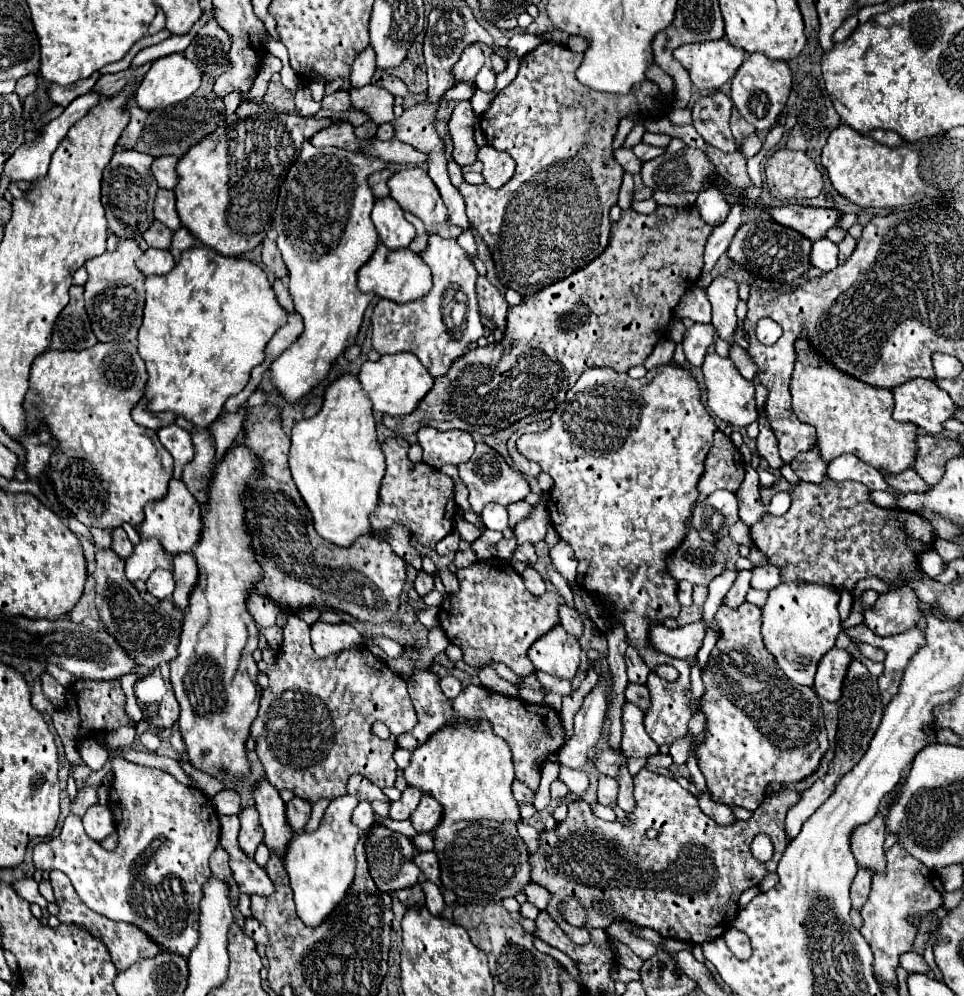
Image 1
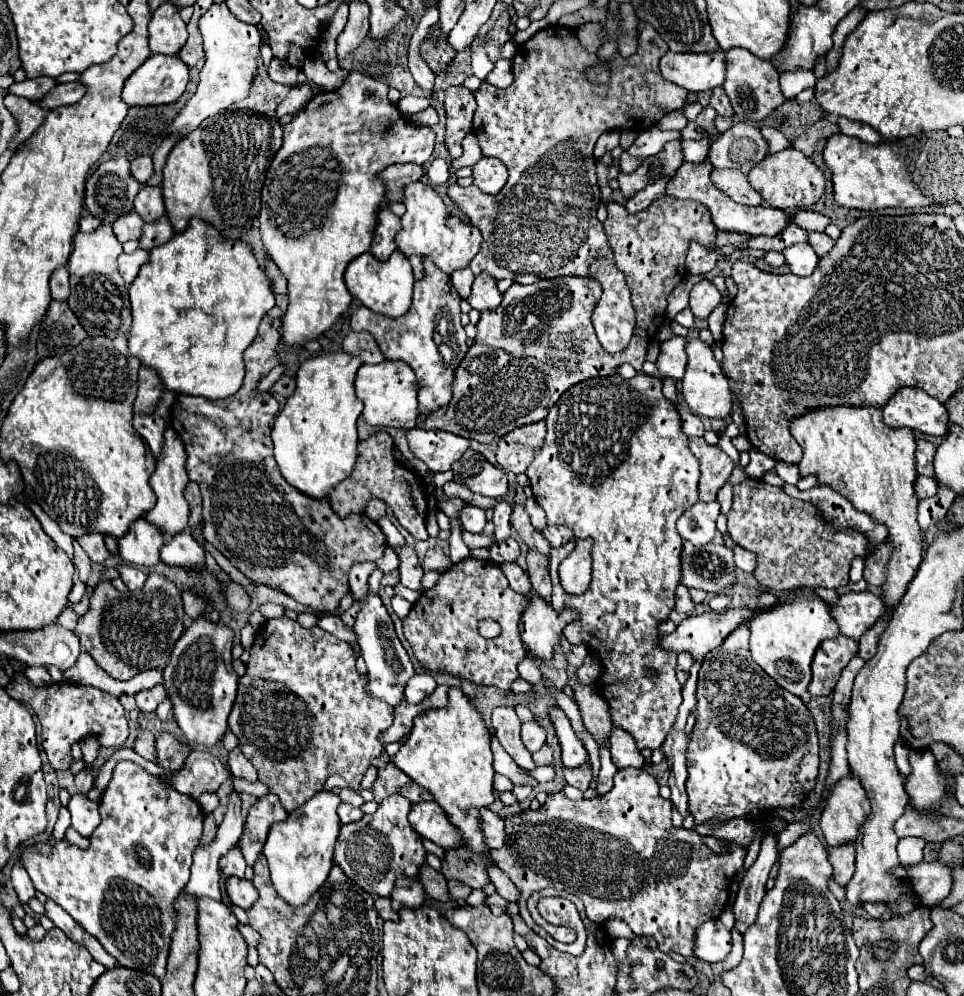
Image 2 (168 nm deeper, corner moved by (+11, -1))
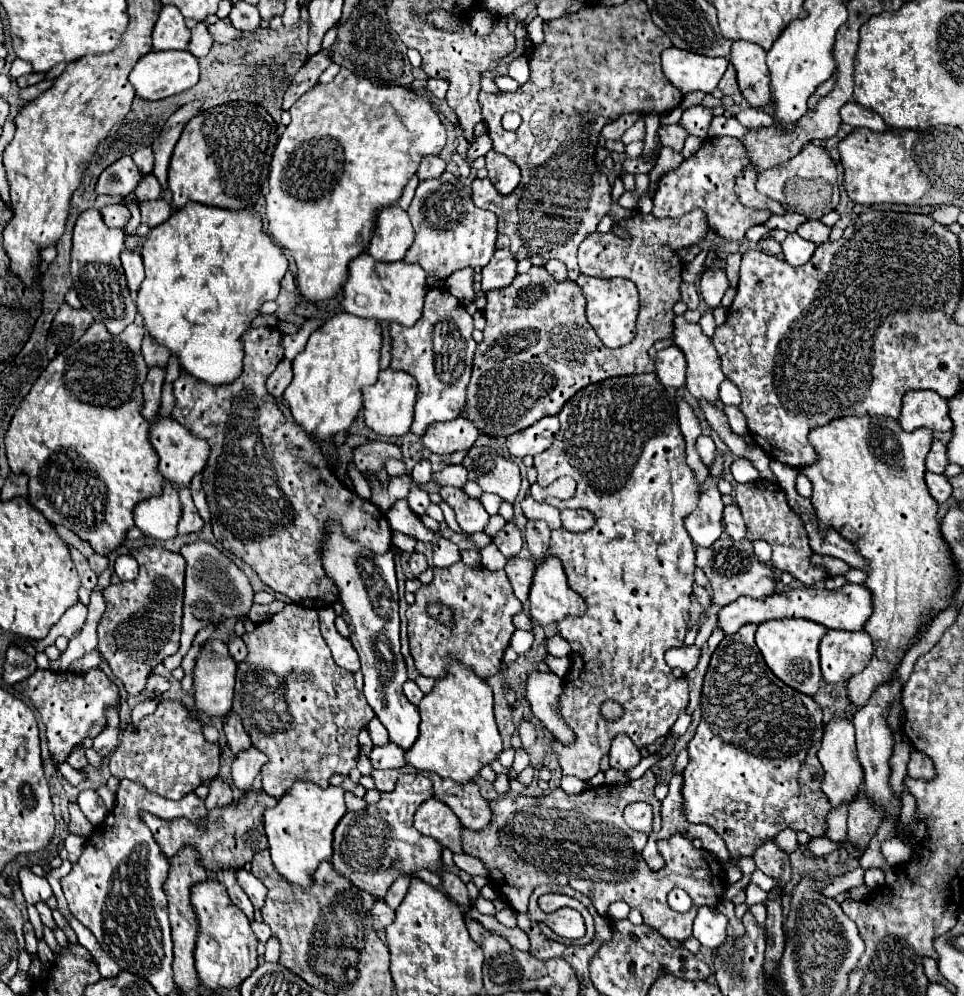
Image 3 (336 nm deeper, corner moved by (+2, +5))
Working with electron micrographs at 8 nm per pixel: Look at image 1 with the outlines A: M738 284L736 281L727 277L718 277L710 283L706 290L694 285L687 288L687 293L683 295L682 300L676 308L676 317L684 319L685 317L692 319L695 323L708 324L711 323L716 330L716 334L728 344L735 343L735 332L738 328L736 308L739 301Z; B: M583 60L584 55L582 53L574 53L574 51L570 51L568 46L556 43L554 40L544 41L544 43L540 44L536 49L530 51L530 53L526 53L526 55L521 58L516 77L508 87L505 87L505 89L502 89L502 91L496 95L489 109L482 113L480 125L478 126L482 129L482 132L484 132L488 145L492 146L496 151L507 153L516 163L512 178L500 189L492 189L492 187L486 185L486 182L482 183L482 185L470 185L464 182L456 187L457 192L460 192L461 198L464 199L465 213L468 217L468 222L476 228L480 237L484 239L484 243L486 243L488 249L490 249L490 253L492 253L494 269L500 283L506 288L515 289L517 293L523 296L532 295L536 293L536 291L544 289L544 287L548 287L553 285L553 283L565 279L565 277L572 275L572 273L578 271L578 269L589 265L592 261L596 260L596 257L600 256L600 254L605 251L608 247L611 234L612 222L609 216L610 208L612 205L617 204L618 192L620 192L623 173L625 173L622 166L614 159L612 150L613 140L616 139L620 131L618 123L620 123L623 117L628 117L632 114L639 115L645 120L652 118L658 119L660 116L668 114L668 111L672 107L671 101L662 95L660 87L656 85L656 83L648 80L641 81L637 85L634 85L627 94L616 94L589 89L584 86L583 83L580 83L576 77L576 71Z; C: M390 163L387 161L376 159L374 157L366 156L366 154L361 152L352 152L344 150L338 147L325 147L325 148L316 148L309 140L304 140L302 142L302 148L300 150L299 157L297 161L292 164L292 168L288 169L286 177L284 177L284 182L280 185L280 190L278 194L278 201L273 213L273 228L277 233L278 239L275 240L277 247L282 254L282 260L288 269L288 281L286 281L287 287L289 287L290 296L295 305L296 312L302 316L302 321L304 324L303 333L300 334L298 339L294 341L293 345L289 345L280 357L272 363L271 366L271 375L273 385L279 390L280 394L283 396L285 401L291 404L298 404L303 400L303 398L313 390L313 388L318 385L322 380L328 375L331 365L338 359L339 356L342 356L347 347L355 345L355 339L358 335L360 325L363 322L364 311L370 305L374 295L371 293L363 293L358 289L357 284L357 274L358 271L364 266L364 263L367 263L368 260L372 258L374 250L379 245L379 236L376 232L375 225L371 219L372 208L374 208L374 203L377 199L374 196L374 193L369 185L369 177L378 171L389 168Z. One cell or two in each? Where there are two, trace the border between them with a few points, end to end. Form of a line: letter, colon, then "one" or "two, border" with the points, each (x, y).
A: two, border (705, 290), (704, 292), (710, 306), (711, 322)
B: one
C: one

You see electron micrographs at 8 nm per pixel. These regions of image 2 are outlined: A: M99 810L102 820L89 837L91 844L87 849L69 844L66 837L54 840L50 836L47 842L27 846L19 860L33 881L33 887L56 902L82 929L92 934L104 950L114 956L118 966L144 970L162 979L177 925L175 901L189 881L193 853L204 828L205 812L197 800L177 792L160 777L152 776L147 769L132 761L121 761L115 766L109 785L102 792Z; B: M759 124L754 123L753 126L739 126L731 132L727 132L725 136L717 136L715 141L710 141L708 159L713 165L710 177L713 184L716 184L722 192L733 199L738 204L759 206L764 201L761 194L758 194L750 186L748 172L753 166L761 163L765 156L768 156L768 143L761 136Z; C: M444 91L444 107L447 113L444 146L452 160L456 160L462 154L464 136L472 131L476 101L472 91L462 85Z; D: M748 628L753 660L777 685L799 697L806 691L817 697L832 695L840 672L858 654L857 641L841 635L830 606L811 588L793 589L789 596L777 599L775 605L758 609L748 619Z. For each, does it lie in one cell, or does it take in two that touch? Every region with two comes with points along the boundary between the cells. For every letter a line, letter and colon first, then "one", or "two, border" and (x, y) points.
A: one
B: two, border (713, 167), (736, 168), (747, 175)
C: one
D: two, border (840, 636), (827, 638), (816, 648), (810, 664), (811, 676), (806, 687), (807, 690)

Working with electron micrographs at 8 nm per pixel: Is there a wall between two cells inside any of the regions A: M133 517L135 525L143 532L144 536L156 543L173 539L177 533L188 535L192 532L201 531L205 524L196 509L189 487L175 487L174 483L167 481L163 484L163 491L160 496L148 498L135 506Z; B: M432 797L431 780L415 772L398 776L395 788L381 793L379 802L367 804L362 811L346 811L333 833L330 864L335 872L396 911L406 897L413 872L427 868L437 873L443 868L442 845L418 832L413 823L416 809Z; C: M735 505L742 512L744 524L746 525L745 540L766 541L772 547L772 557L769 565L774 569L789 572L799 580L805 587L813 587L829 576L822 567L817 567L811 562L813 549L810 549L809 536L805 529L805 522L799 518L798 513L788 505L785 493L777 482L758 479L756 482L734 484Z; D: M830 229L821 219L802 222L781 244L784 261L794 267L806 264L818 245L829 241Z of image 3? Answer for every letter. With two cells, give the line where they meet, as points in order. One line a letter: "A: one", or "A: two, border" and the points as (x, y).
A: two, border (179, 487), (177, 493), (182, 509), (176, 526), (177, 532)
B: two, border (410, 876), (403, 873), (381, 898)
C: one
D: two, border (795, 230), (799, 235), (817, 246)

